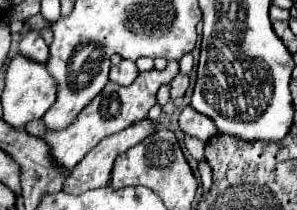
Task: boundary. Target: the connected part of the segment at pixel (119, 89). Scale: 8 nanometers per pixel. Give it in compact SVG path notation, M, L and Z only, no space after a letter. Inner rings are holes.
M168 62L168 66L164 70L148 70L148 72L140 72L138 78L130 84L130 86L120 86L120 84L112 84L108 82L104 92L100 92L82 112L80 116L64 130L60 132L48 132L44 128L44 124L40 120L32 120L28 126L26 126L26 132L32 134L32 136L40 136L44 138L48 144L50 144L50 152L52 152L52 158L64 166L64 168L74 168L86 152L90 152L102 138L106 136L112 136L124 128L128 128L130 124L142 120L148 116L148 110L152 108L152 104L156 102L156 92L162 84L170 82L178 72L178 62Z

